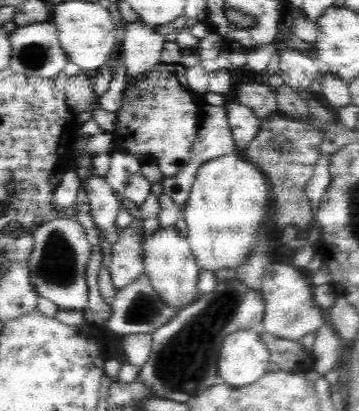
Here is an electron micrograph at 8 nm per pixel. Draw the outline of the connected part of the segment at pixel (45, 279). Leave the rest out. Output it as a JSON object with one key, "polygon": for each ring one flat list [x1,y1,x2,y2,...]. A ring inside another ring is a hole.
{"polygon":[[56,218,40,223,33,231,34,248,29,257,31,282,41,297,55,303,59,309,84,311,87,307,87,261,91,255,91,244,81,224,72,218]]}

